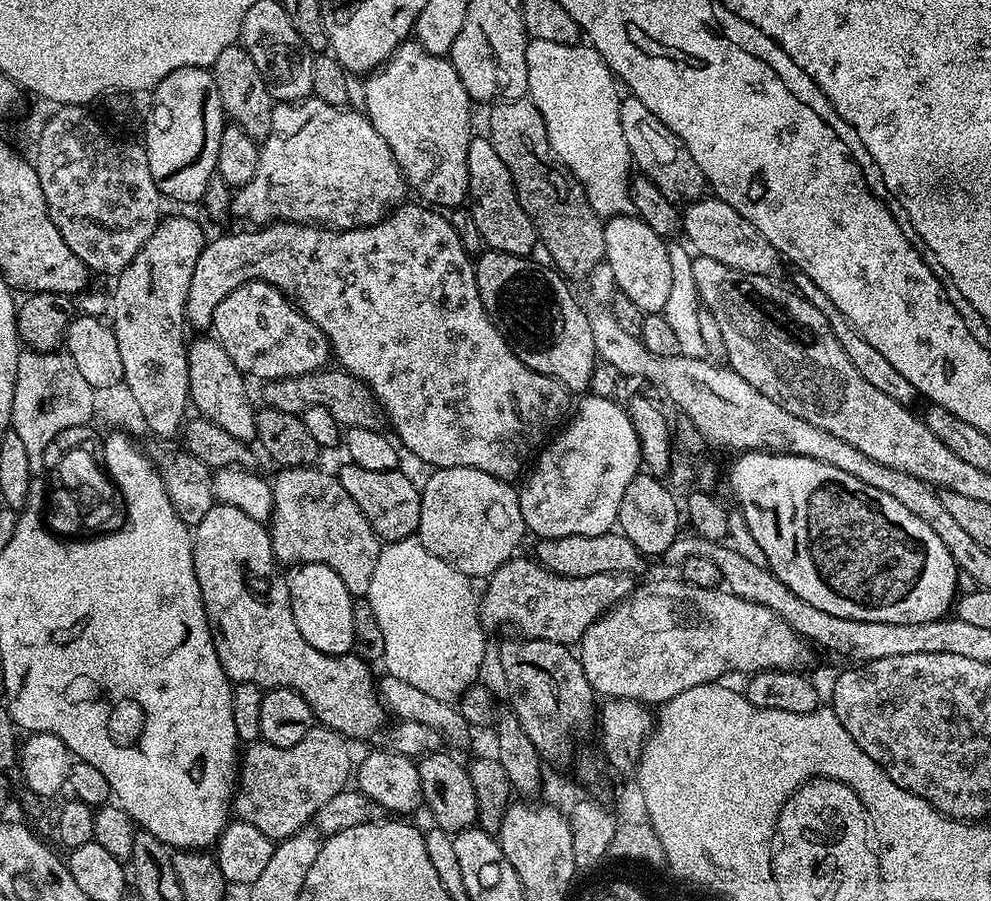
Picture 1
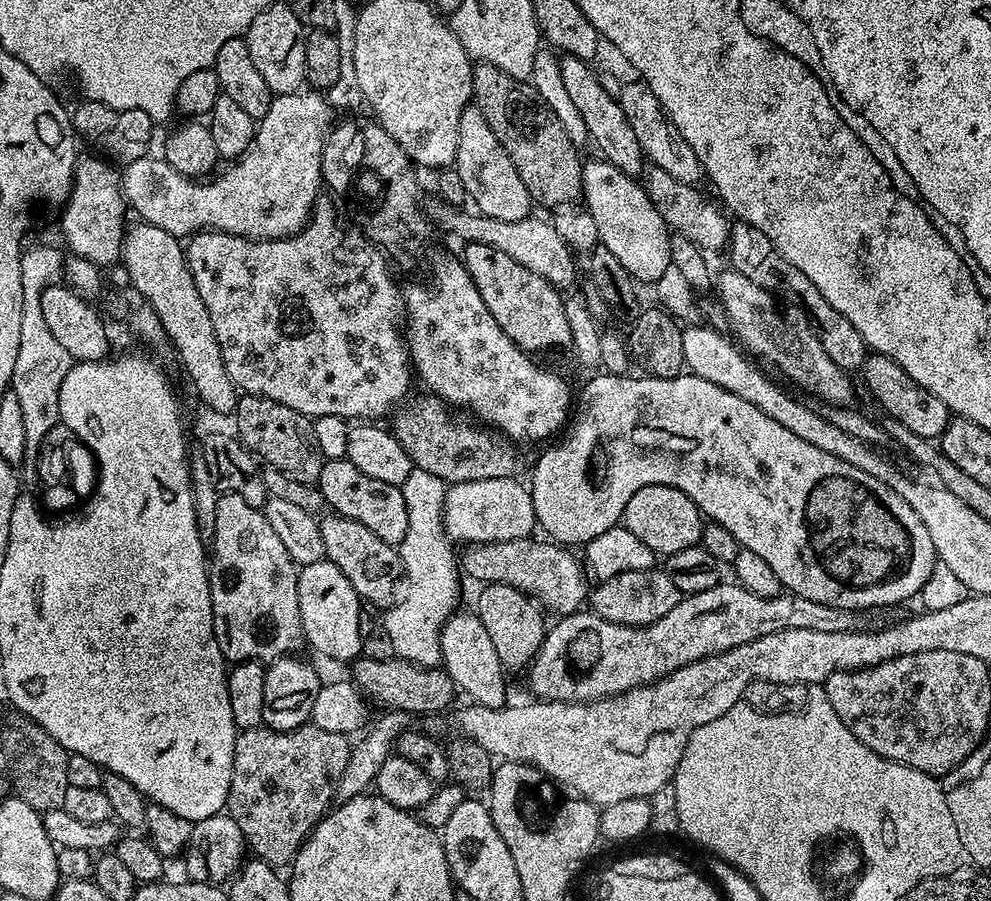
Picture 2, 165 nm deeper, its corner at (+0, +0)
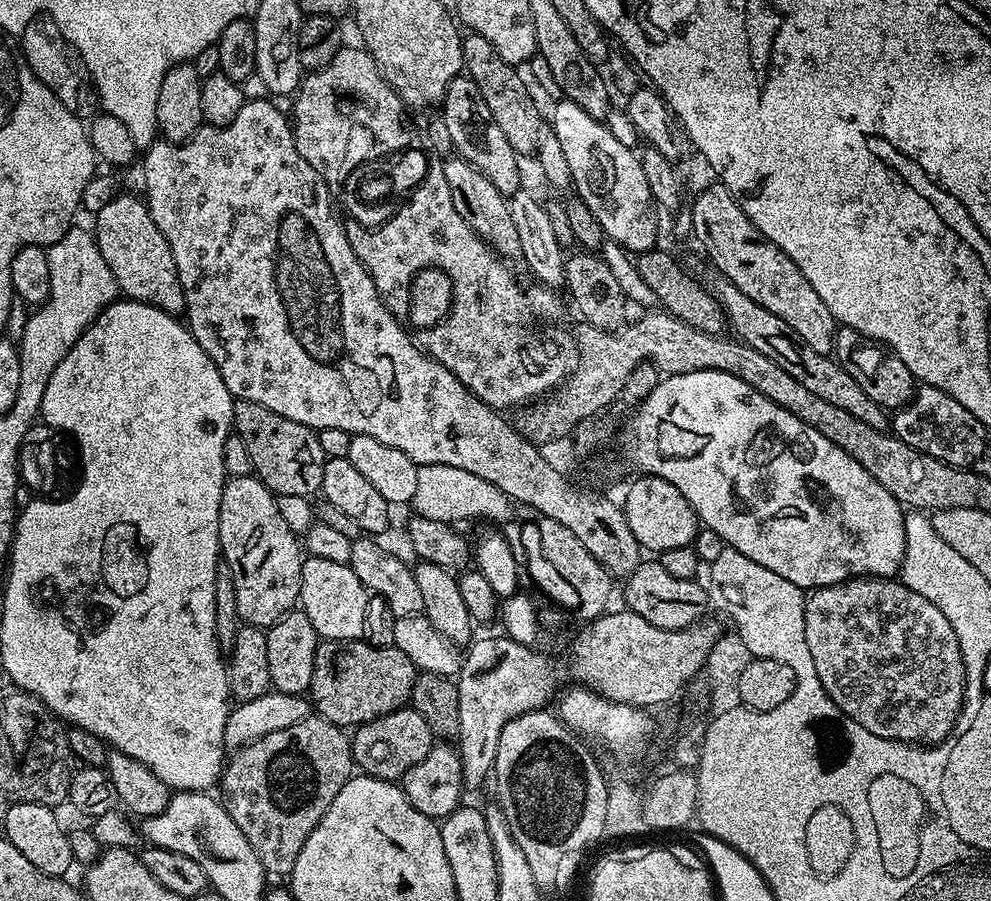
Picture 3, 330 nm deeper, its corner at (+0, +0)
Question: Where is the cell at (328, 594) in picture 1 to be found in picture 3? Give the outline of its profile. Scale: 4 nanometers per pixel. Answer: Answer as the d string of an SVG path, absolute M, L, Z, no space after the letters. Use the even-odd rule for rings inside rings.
M308 556L300 571L299 607L310 618L320 640L359 640L364 634L366 602L370 593L348 564Z

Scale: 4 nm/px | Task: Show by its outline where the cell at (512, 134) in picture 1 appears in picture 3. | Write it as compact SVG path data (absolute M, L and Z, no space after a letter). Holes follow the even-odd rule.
M468 34L463 37L463 42L464 66L467 75L471 76L478 90L482 90L482 98L486 98L486 106L490 106L490 114L494 114L494 122L498 122L498 127L506 133L506 138L516 153L535 153L540 147L542 131L540 108L532 101L523 78L516 73L519 71L505 62L498 54L498 50L494 50L494 46L486 42L486 38Z

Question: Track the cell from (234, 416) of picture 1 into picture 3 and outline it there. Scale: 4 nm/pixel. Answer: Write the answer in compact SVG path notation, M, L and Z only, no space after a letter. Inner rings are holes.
M117 194L110 202L106 202L106 206L102 206L100 212L95 213L96 245L114 274L117 289L127 299L153 304L163 312L183 313L184 291L174 266L174 254L166 238L162 238L162 230L154 226L147 203L137 196Z

